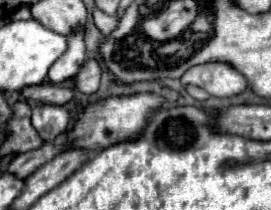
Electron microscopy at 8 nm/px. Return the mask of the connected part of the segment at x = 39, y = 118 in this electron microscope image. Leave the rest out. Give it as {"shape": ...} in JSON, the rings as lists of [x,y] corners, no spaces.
{"shape":[[[42,104],[32,110],[32,126],[42,140],[54,140],[68,126],[68,110],[64,106]]]}

